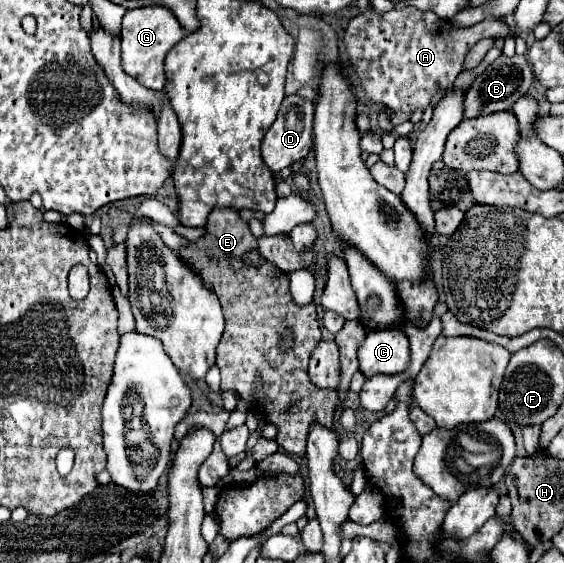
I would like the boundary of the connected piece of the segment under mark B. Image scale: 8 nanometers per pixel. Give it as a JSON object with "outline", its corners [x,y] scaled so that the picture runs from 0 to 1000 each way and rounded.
{"outline":[[[911,96],[908,103],[901,99],[883,99],[840,146],[833,163],[826,167],[823,181],[823,210],[844,210],[844,206],[865,206],[876,199],[904,195],[915,178],[922,178],[943,149],[943,124],[933,107],[933,99]]]}

